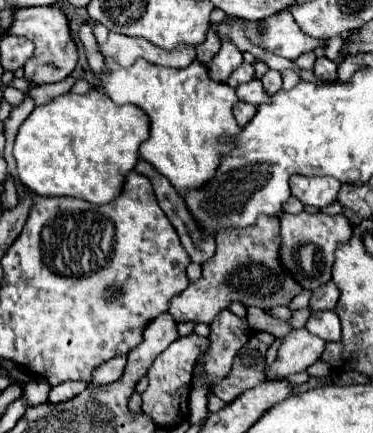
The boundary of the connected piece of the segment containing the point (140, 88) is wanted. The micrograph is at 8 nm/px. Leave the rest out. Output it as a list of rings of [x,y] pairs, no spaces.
[[[105,60],[105,66],[107,66],[107,72],[103,76],[103,84],[105,84],[107,96],[117,104],[135,104],[143,108],[151,118],[151,136],[139,148],[141,158],[149,162],[161,176],[165,176],[171,182],[171,186],[179,192],[179,196],[185,196],[187,190],[199,190],[201,184],[205,184],[209,178],[215,176],[215,170],[219,168],[221,158],[225,158],[231,150],[229,146],[221,144],[221,136],[233,136],[233,134],[237,136],[241,132],[233,116],[233,106],[237,102],[235,90],[227,84],[219,84],[211,80],[207,74],[207,68],[197,60],[181,70],[161,68],[161,66],[149,64],[147,60],[137,60],[129,68],[121,68],[113,60]]]

